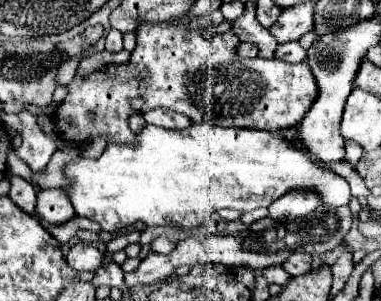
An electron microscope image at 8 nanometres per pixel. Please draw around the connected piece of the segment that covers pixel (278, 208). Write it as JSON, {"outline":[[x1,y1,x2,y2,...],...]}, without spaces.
{"outline":[[290,191,276,199,268,207,268,217,272,221,286,221,286,219,302,219,318,209,322,203,314,191]]}

